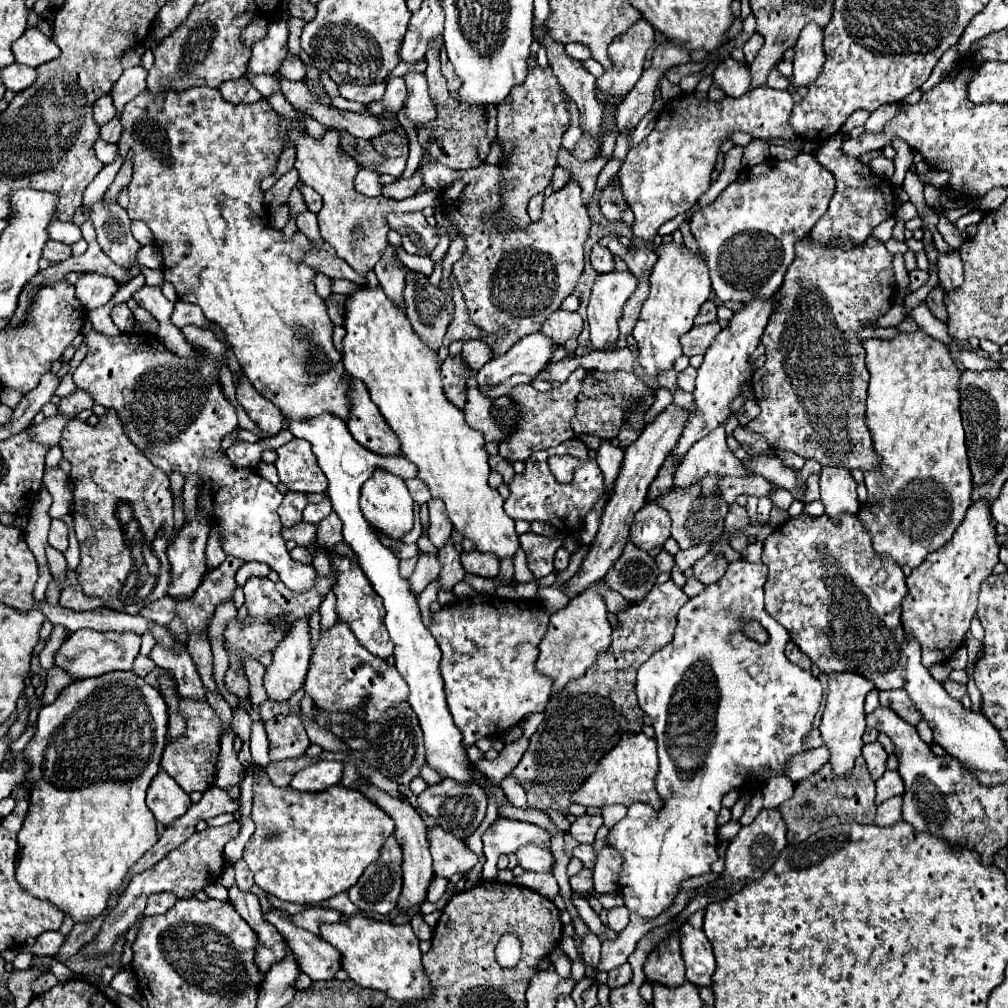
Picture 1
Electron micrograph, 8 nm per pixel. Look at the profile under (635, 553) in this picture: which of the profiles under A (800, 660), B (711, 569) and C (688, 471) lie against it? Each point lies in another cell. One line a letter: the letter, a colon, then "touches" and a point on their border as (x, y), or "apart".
A: apart
B: apart
C: apart

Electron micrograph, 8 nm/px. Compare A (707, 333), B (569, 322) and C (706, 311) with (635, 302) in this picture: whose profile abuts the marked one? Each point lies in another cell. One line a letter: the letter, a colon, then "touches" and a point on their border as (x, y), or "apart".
A: apart
B: apart
C: apart

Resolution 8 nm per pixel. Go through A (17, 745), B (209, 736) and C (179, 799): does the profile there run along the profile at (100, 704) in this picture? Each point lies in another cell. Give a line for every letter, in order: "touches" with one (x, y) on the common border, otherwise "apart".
A: touches (30, 739)
B: touches (162, 755)
C: touches (146, 795)

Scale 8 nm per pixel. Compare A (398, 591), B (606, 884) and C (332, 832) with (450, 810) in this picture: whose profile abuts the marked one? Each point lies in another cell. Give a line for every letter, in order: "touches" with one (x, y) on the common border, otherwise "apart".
A: touches (459, 781)
B: apart
C: apart

